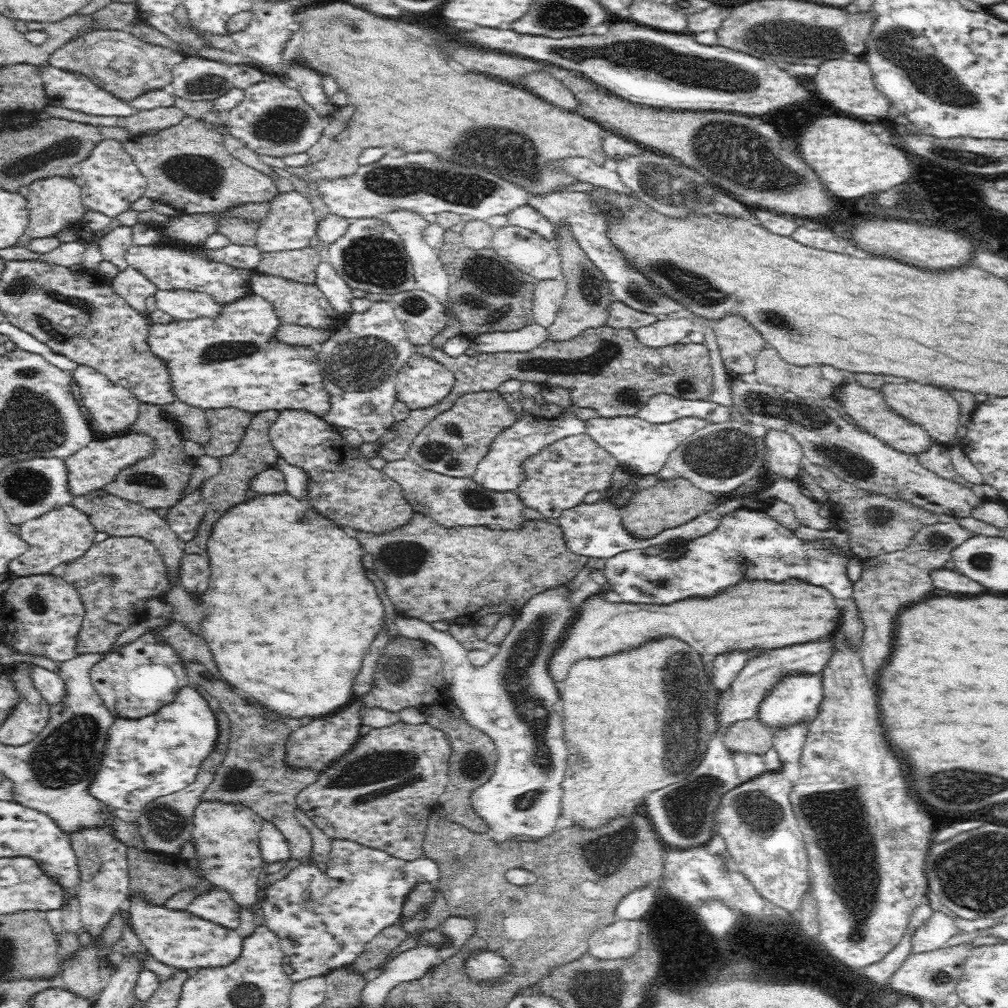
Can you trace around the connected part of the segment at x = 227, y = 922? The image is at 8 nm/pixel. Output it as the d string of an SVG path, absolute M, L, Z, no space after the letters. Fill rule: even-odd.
M214 887L214 891L206 891L202 896L196 897L187 906L187 911L228 929L240 926L240 906L225 890L217 887Z

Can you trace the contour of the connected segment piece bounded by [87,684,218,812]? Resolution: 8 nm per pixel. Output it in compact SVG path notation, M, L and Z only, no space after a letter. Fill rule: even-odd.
M187 684L182 687L182 690L175 694L174 702L168 703L161 709L158 709L155 713L151 715L138 718L138 719L115 719L112 726L109 728L109 733L107 736L106 746L104 749L104 754L100 760L99 766L95 771L93 776L93 781L89 784L88 792L90 796L93 796L96 800L102 802L108 808L113 807L115 809L130 810L130 812L141 812L143 808L152 802L155 798L166 796L172 793L176 793L179 790L185 789L191 782L194 782L197 772L199 771L200 763L202 760L212 752L213 744L215 743L217 737L218 727L217 720L214 718L210 707L208 706L207 700L194 689L193 686Z

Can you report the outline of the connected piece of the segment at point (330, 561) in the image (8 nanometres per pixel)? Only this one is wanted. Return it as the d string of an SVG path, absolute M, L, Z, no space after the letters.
M288 492L282 495L256 496L249 502L232 506L230 510L222 516L216 524L207 545L207 555L210 566L210 586L206 586L206 592L198 602L202 602L202 614L206 614L206 620L202 620L199 636L204 636L206 644L212 650L214 662L220 670L220 676L224 682L236 691L240 690L248 701L253 700L262 706L268 713L275 714L281 720L300 720L300 718L324 718L336 714L342 708L350 705L355 696L353 686L362 668L362 658L366 654L366 648L375 639L380 627L385 624L384 614L382 614L382 604L380 596L366 580L362 564L360 564L360 554L362 548L354 538L348 538L342 528L338 525L322 518L322 515L312 510L310 504L302 504L294 500Z

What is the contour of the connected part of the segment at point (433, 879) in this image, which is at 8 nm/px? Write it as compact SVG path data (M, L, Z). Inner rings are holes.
M332 839L330 860L316 868L324 874L322 894L288 894L286 884L270 884L260 892L263 925L278 937L284 957L290 958L294 982L349 967L372 938L401 916L405 896L416 883L438 885L441 878L438 865L430 858L404 862L344 839Z

